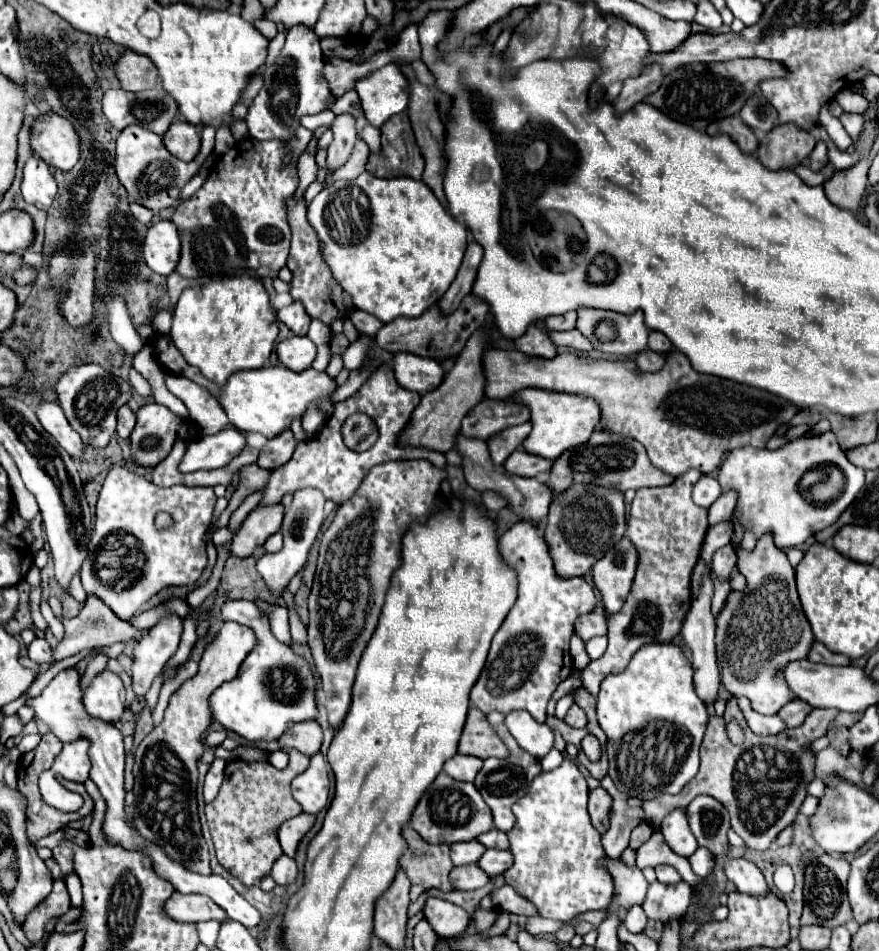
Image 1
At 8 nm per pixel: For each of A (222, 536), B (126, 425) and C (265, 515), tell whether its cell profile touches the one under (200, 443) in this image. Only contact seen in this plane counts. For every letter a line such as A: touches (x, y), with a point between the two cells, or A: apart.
A: apart
B: apart
C: apart

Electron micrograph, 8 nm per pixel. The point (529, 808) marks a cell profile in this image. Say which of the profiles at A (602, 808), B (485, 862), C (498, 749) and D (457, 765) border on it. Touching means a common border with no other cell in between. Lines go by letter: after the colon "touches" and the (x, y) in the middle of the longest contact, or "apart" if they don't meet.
A: touches (589, 815)
B: touches (513, 861)
C: apart
D: apart

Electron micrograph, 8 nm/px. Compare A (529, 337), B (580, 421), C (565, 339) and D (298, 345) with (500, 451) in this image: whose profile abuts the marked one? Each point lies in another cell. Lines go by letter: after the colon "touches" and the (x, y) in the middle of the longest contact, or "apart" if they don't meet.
A: apart
B: touches (528, 434)
C: apart
D: apart

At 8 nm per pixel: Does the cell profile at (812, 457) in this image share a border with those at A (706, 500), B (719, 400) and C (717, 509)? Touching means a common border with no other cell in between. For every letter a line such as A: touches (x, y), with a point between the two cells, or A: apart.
A: touches (719, 484)
B: touches (739, 447)
C: touches (737, 496)

